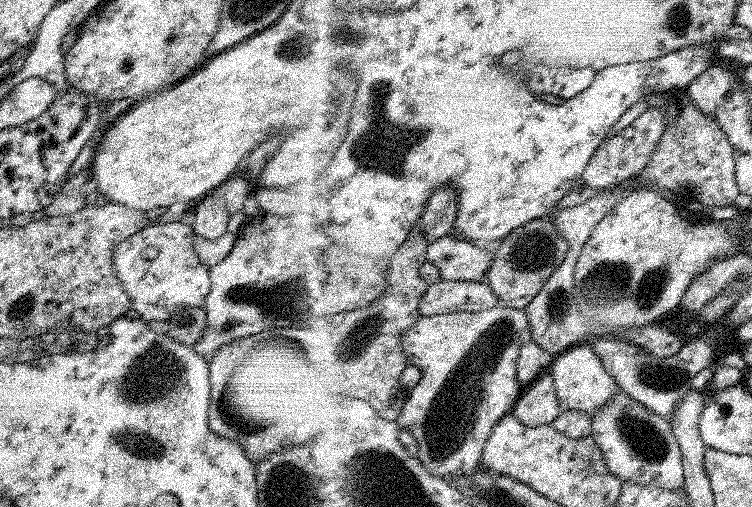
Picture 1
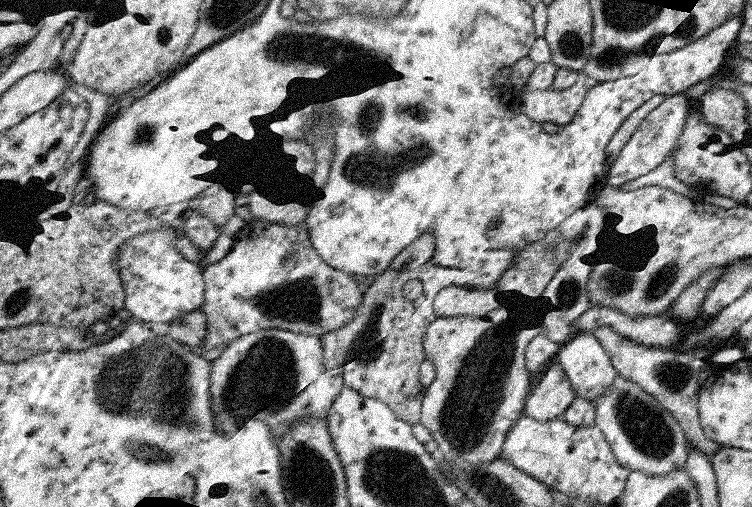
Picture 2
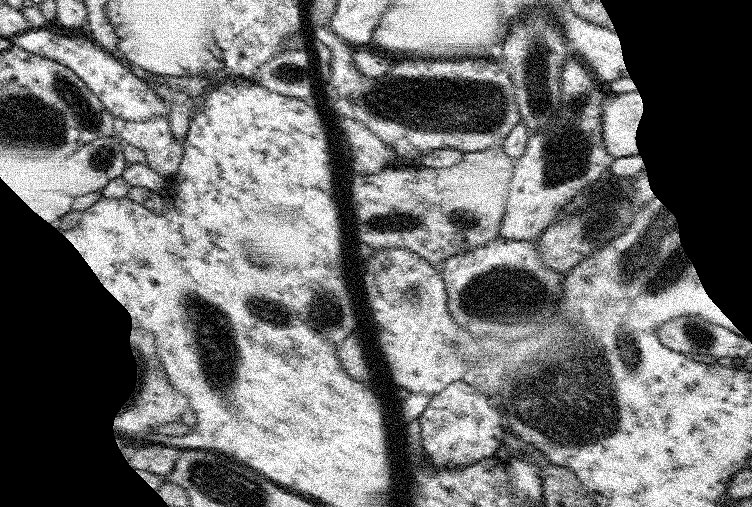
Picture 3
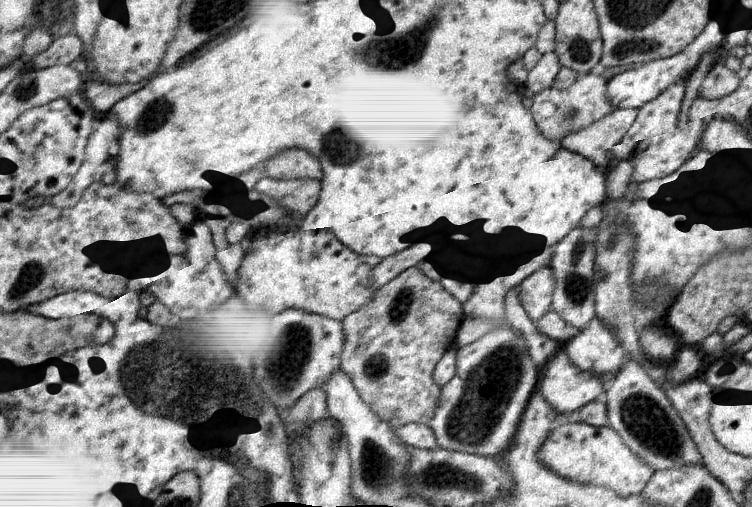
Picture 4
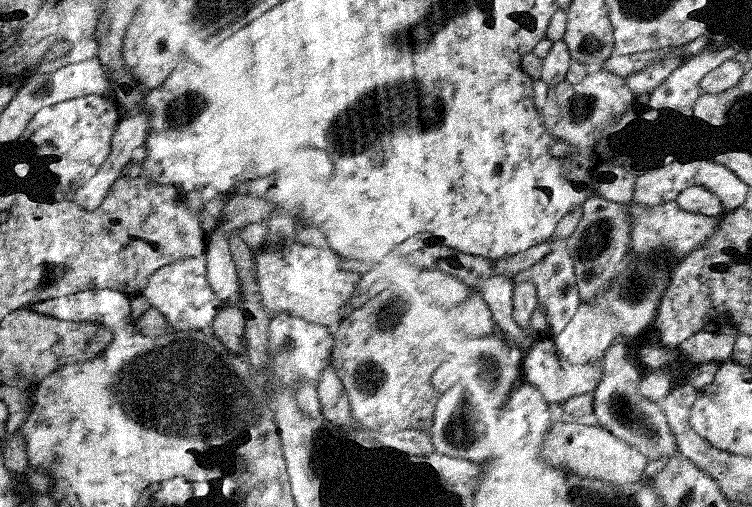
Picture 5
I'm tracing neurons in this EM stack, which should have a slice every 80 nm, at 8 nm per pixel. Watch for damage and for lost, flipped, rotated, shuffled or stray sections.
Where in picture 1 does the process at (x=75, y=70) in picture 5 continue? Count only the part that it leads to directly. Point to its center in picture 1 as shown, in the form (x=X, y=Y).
(x=32, y=97)

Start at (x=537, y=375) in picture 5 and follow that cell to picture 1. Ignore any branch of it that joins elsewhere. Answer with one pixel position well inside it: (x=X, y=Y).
(x=539, y=407)

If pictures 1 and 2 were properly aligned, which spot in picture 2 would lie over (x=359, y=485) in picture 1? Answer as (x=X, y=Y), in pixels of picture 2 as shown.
(x=380, y=486)

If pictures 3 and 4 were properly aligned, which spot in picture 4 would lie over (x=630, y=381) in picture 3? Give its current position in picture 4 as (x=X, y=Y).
(x=160, y=430)

